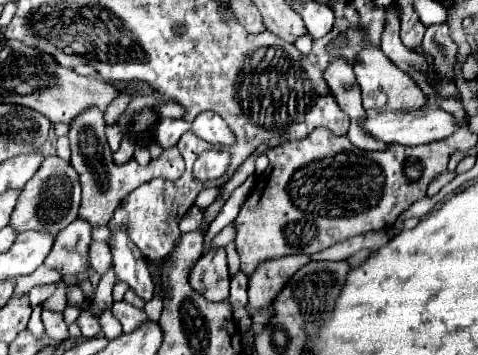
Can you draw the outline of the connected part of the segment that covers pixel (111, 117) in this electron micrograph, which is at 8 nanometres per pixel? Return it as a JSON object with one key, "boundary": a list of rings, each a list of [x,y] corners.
{"boundary":[[[122,92],[122,96],[116,98],[116,100],[108,106],[108,110],[106,110],[106,114],[104,114],[106,124],[118,122],[118,118],[120,118],[120,114],[126,110],[126,104],[128,104],[128,102],[130,102],[130,96],[128,96],[126,92]]]}

